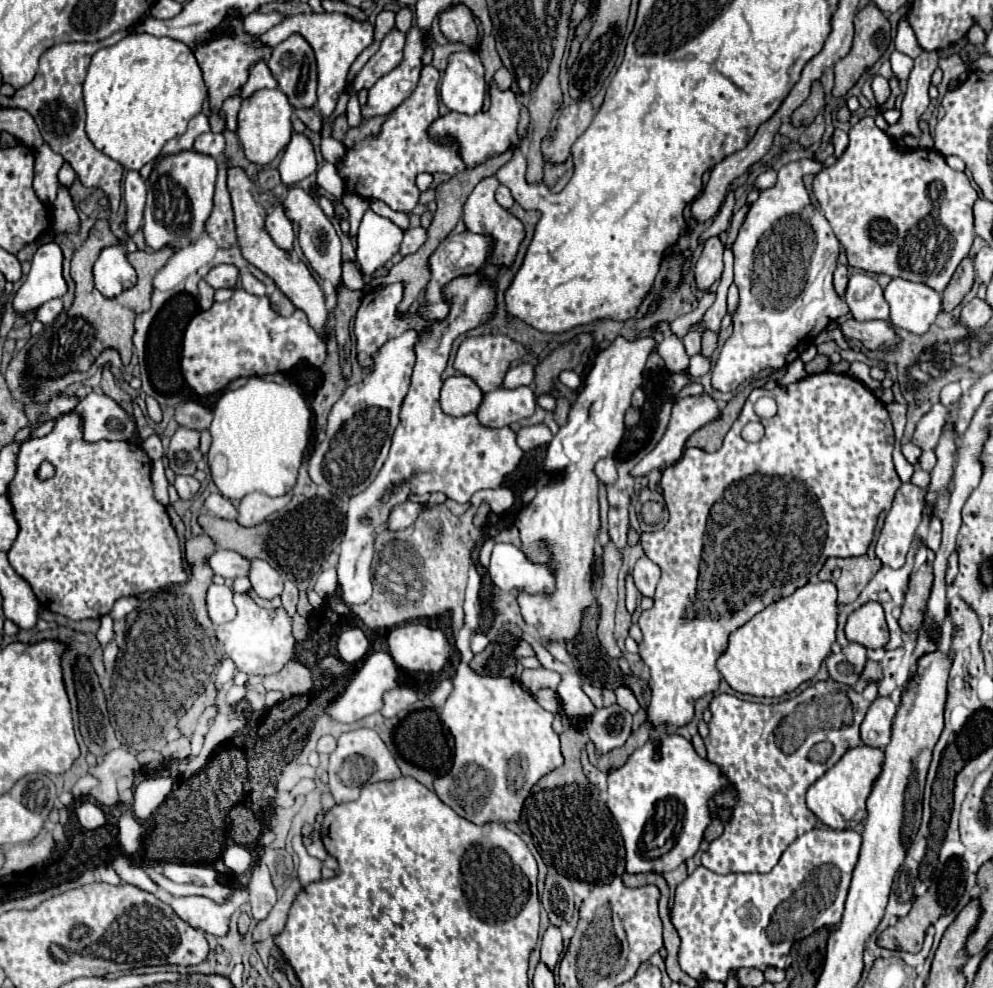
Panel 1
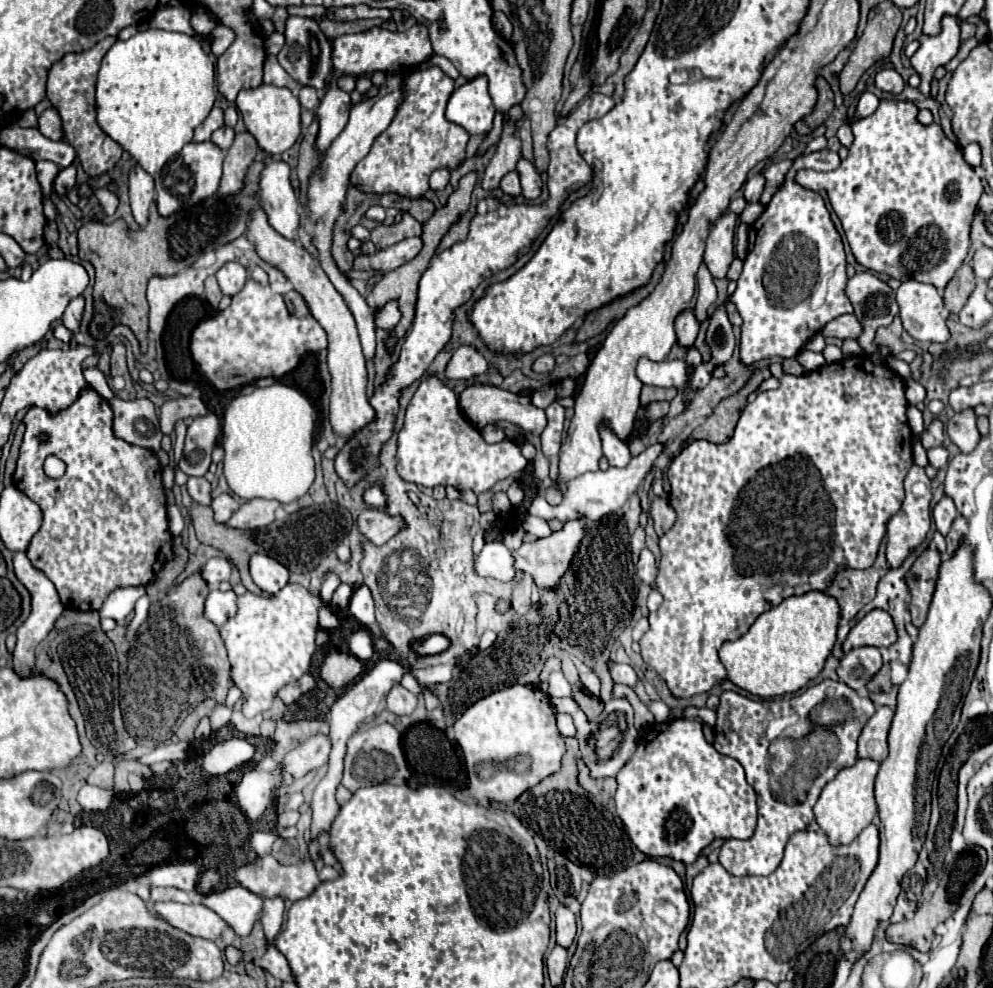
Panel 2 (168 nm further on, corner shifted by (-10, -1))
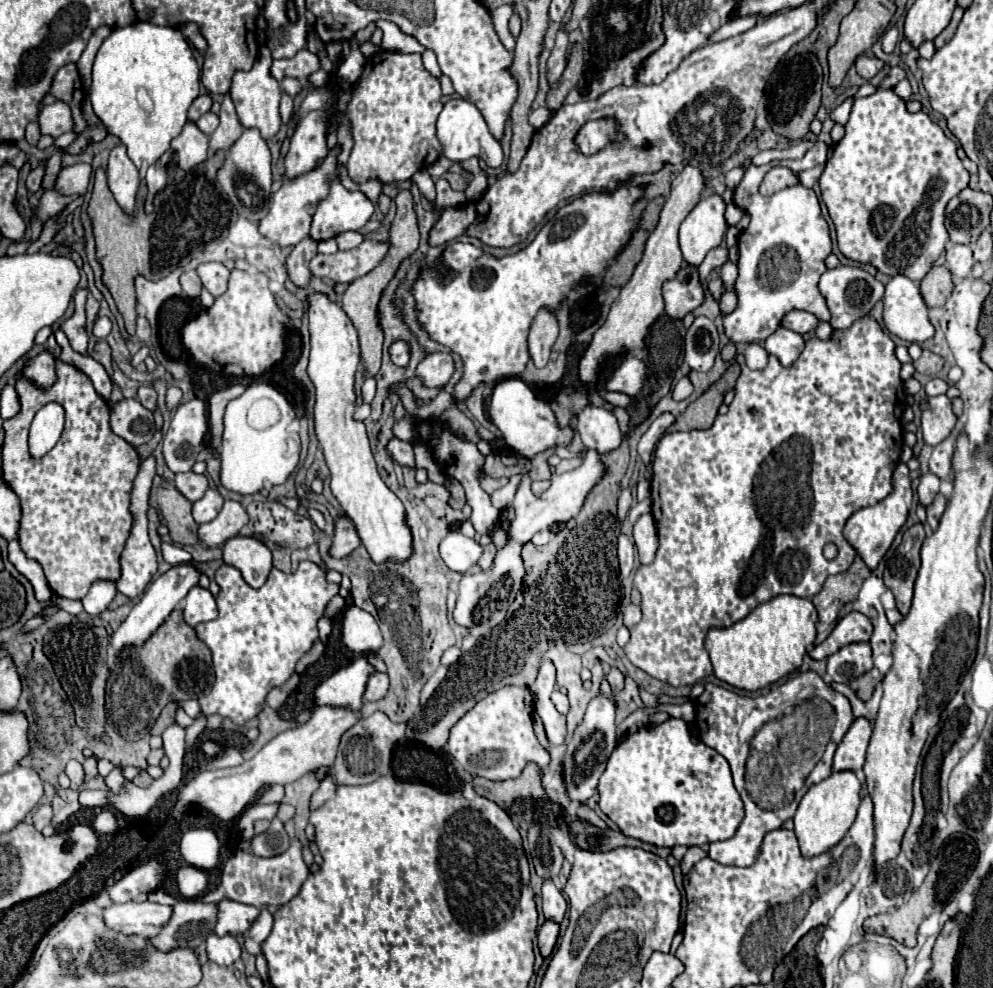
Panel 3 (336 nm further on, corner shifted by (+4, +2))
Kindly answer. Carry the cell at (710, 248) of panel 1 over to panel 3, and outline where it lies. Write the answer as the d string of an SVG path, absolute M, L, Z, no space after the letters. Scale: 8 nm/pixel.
M706 196L684 218L680 226L680 250L688 264L698 266L712 248L720 246L728 228L724 208L726 204L720 196Z

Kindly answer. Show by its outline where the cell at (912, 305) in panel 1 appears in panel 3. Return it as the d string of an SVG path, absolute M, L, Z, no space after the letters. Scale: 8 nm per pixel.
M898 274L886 284L884 326L890 334L908 342L926 342L934 336L928 320L928 306L916 282Z

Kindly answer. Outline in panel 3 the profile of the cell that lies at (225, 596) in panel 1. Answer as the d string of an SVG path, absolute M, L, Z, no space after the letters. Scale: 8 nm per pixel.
M200 586L192 588L184 598L184 620L190 626L196 626L200 622L214 620L216 616L218 616L218 608L210 590L204 590Z

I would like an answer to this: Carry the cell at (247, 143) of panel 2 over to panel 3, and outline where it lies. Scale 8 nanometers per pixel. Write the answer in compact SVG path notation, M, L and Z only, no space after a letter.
M224 96L222 102L222 110L220 110L220 126L216 128L216 132L210 136L210 150L218 152L218 150L230 150L230 146L242 136L244 126L240 124L234 104L230 100L230 96Z

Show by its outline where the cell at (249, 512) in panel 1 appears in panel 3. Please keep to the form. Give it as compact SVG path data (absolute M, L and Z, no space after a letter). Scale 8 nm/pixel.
M226 500L220 514L206 524L200 524L198 536L204 546L222 546L232 536L238 536L248 524L246 508L236 500Z

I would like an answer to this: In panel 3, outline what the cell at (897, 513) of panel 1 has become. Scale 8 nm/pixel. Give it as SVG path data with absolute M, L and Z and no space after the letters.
M900 462L894 470L892 476L892 492L878 504L862 508L858 512L854 512L848 518L848 524L844 526L844 536L846 540L856 548L856 552L862 556L862 560L866 562L866 566L870 570L874 570L878 566L878 562L882 560L882 556L886 554L886 550L890 548L894 536L898 534L898 530L906 524L908 520L908 512L912 508L912 488L910 488L910 476L908 476L908 466L904 462Z

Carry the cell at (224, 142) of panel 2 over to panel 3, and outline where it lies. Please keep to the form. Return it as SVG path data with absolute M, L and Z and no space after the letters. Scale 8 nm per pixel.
M206 112L206 114L196 122L196 126L198 126L206 136L210 136L210 134L218 128L218 116L216 116L214 112Z

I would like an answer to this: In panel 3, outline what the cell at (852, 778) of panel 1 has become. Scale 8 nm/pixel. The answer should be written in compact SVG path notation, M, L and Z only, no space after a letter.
M852 770L832 772L822 782L810 786L794 814L794 832L800 840L800 850L804 856L818 856L842 840L856 818L856 810L860 806L860 788L862 782Z

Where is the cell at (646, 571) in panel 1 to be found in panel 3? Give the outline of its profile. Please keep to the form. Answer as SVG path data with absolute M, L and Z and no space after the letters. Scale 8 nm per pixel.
M624 534L618 536L618 562L620 574L626 578L634 568L634 544Z

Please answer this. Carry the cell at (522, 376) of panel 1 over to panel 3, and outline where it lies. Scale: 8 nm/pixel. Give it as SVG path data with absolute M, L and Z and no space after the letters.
M540 310L532 328L530 328L530 336L528 336L528 352L530 352L530 360L534 362L536 368L544 368L552 346L558 338L558 322L556 316L550 314L548 310Z

